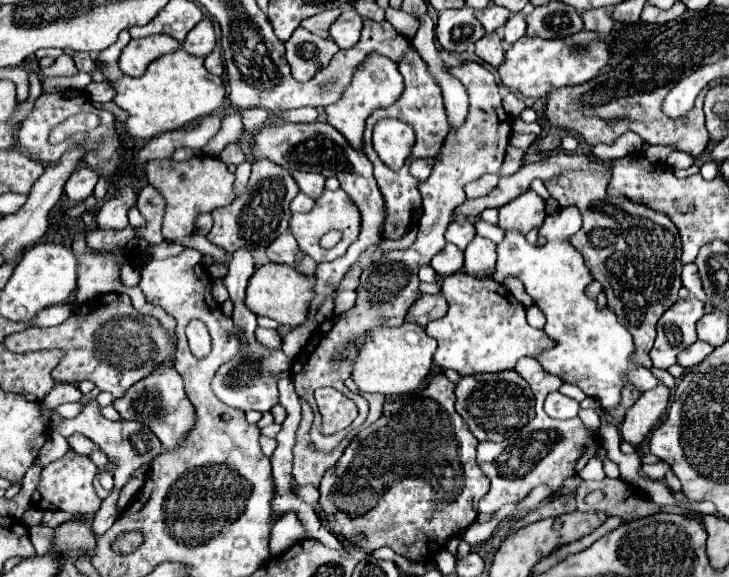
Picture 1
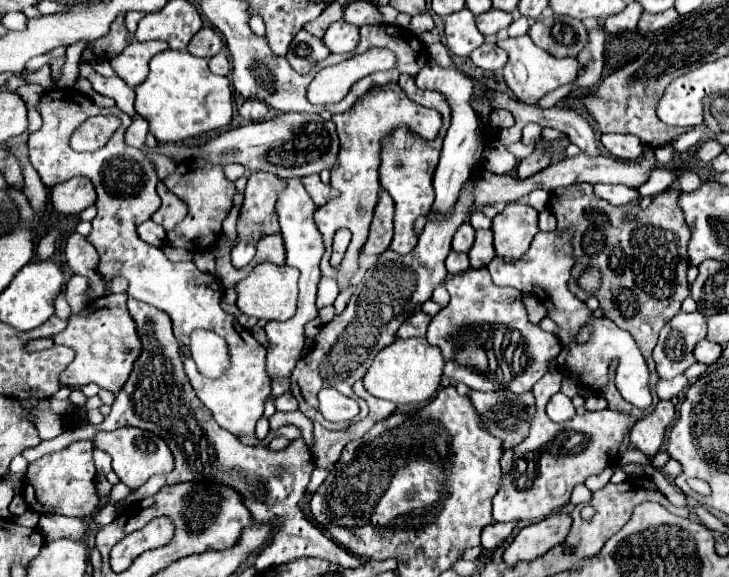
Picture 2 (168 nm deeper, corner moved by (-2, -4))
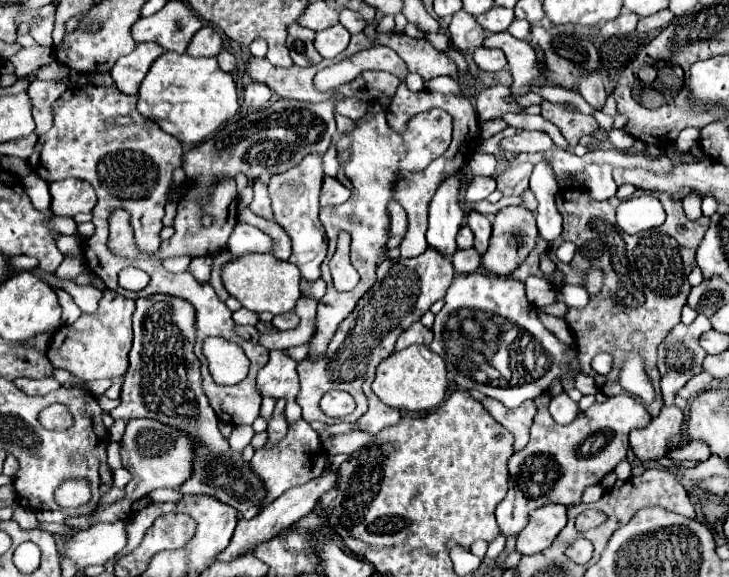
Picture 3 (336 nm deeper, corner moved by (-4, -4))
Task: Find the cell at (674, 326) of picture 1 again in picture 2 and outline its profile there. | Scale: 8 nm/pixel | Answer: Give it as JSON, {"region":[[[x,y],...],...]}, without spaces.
{"region":[[[700,311],[678,313],[668,321],[658,345],[654,347],[654,361],[662,379],[674,379],[696,363],[694,345],[706,337],[706,317]]]}

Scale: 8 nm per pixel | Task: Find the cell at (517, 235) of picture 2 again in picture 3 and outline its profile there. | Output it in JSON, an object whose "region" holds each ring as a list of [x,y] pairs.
{"region":[[[524,205],[500,209],[496,213],[494,223],[492,223],[490,247],[482,255],[482,265],[488,271],[492,271],[494,275],[500,275],[500,277],[510,275],[528,257],[528,253],[534,249],[536,237],[538,237],[538,227],[536,227],[536,219],[534,219],[534,213],[532,211],[528,211]]]}

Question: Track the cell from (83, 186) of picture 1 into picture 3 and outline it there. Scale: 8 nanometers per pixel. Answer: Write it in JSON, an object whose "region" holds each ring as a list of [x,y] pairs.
{"region":[[[62,179],[50,183],[52,213],[62,217],[74,217],[76,213],[90,213],[96,205],[96,193],[88,181]]]}

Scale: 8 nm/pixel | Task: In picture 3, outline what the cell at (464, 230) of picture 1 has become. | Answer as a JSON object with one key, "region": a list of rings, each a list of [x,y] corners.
{"region":[[[468,225],[460,227],[456,243],[458,243],[458,249],[470,249],[474,245],[474,233],[472,233],[472,229]]]}

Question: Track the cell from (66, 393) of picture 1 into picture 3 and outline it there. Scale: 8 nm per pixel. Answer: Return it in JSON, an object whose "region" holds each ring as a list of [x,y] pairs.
{"region":[[[45,377],[41,380],[18,378],[14,381],[16,387],[26,393],[27,395],[34,395],[34,397],[42,397],[51,391],[57,390],[61,387],[60,383],[52,377]]]}

